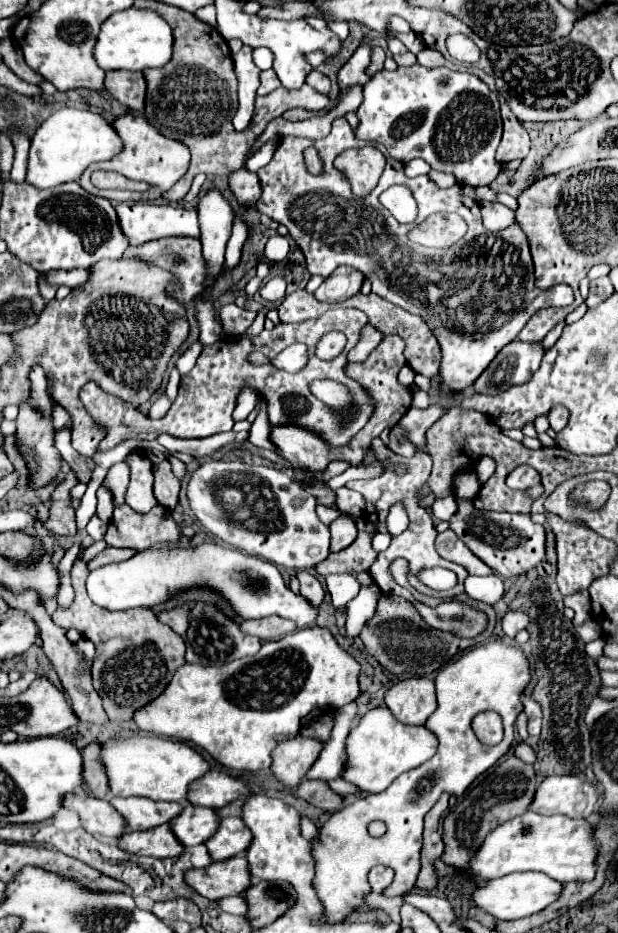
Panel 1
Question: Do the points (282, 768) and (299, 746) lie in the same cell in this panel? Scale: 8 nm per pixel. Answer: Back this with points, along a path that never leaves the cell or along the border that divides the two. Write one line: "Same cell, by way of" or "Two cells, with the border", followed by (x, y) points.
Same cell, by way of (287, 757)

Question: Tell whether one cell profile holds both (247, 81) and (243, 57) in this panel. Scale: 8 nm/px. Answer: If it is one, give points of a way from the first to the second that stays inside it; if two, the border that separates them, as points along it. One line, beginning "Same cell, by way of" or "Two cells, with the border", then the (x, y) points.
Same cell, by way of (243, 69)

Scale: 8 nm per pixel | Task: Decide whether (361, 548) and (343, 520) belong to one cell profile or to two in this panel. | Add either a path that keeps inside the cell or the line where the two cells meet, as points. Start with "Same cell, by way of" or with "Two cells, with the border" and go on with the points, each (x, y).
Two cells, with the border (331, 552), (337, 553), (338, 551), (343, 551), (344, 549), (346, 549), (346, 547), (352, 545), (352, 543), (356, 540), (357, 532)

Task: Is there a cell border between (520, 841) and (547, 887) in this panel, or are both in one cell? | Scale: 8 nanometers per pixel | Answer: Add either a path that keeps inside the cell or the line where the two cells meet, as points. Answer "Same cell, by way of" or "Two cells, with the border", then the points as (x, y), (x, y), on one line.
Two cells, with the border (488, 881), (505, 877), (512, 873), (526, 871), (542, 872), (556, 881), (563, 881)

